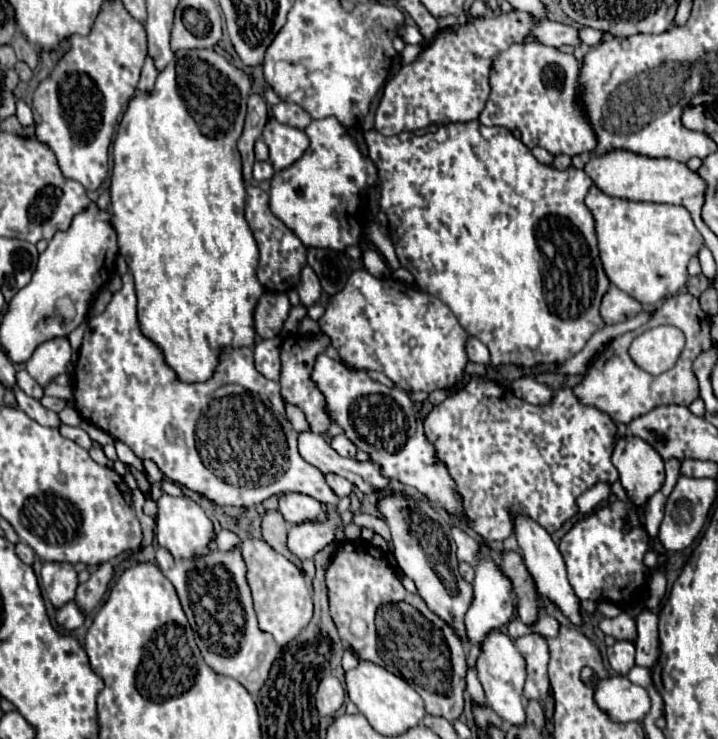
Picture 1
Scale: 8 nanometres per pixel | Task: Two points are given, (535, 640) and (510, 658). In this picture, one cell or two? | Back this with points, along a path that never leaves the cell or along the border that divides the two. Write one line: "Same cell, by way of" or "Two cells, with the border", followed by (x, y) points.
Two cells, with the border (514, 641), (514, 645), (517, 647), (517, 650), (521, 653), (521, 656), (525, 659), (526, 662), (526, 682), (523, 690), (523, 696), (526, 702)

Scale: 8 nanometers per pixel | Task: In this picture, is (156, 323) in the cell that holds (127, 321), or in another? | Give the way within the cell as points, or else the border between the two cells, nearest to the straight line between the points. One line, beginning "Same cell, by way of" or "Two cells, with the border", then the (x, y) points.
Two cells, with the border (129, 271), (133, 275), (137, 297), (137, 316), (141, 330), (147, 338), (156, 342), (163, 349), (165, 362), (177, 374)

